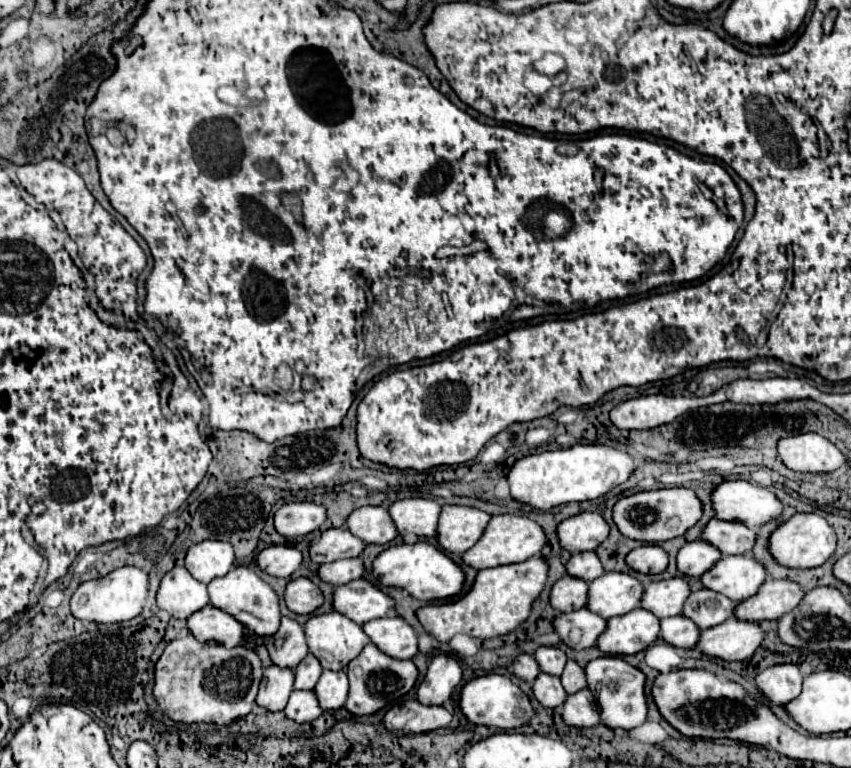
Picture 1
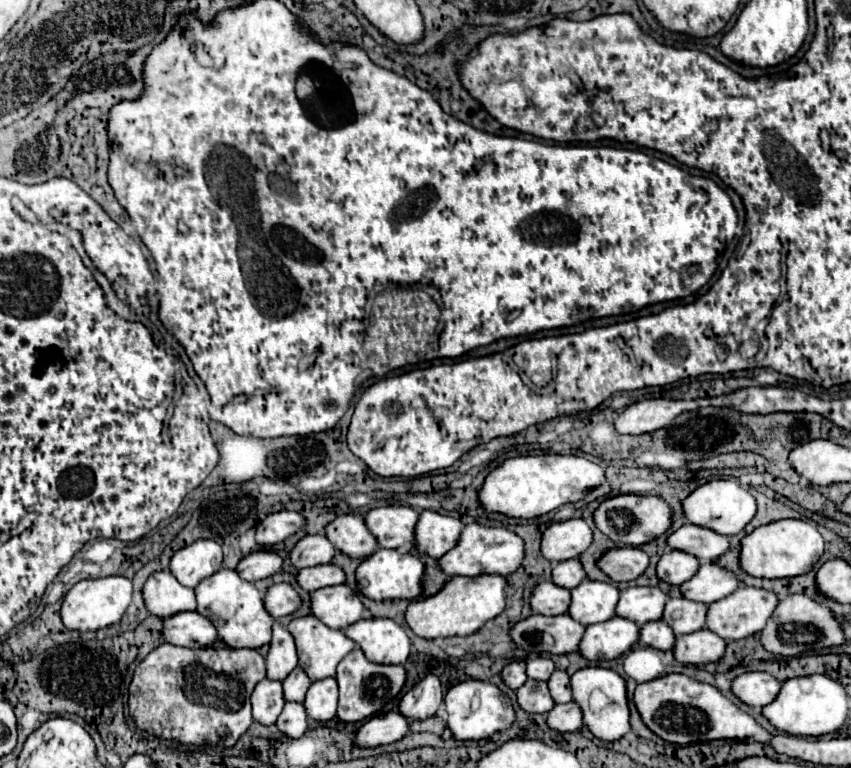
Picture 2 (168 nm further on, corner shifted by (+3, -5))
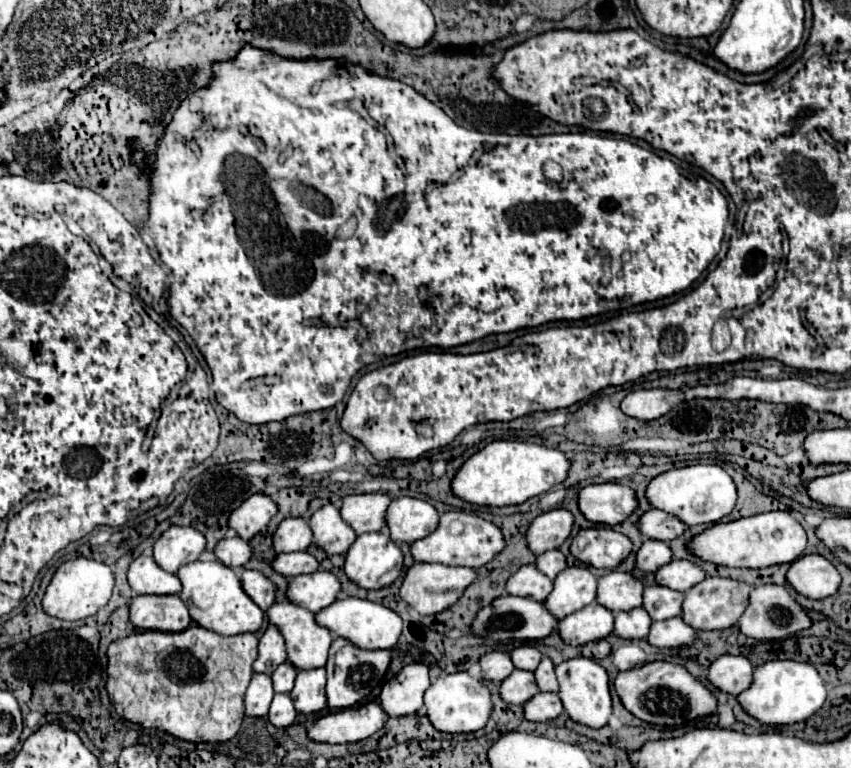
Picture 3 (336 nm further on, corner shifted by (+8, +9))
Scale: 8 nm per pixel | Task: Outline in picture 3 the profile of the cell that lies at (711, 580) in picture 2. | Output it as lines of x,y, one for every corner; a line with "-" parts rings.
671,560
667,566
661,566
655,572
655,580
659,586
667,586
677,592
687,592
705,578
707,574
689,560

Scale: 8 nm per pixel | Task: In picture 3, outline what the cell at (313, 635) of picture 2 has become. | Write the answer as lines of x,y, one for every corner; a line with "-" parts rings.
275,602
267,610
269,622
279,628
279,632
285,638
287,646
287,660
297,668
297,670
313,670
313,668
323,668
327,662
327,650
333,642
333,636
327,628
321,628
313,614
301,606
295,606
291,602

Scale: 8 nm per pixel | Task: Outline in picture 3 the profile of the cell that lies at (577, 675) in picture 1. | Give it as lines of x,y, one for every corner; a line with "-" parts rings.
545,656
541,660
541,664
537,666
537,670
533,672
535,674
535,682
539,686
539,692
557,692
559,690
559,684
557,684
557,678
555,678
555,666
553,662

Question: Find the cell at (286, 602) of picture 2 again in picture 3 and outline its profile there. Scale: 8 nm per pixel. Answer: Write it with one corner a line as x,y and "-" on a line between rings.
243,570
241,582
245,594
261,608
267,610
275,602
275,584
269,582
261,572
257,570

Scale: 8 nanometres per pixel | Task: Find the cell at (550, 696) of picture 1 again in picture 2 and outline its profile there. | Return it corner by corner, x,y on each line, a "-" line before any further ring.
528,680
522,688
516,690
518,704
530,714
546,714
554,708
554,700
548,692
548,684
540,680

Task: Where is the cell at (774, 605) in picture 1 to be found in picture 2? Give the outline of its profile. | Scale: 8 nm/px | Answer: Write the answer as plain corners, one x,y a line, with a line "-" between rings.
742,586
732,596
726,596
724,600
718,600
718,602
710,604
710,608
708,608
708,626
706,628
716,632
718,636
722,636
726,640
746,638
750,634
756,634
756,632
764,630
764,624
770,620
770,616
776,610
778,602
780,600
774,592
768,592
764,588

